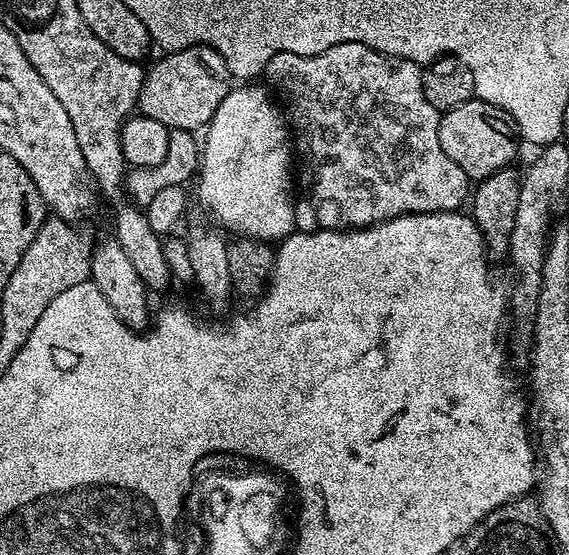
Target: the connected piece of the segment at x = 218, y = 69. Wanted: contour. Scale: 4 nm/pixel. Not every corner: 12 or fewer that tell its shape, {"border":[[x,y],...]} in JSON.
{"border":[[209,47],[159,56],[139,114],[174,131],[207,128],[233,89]]}

